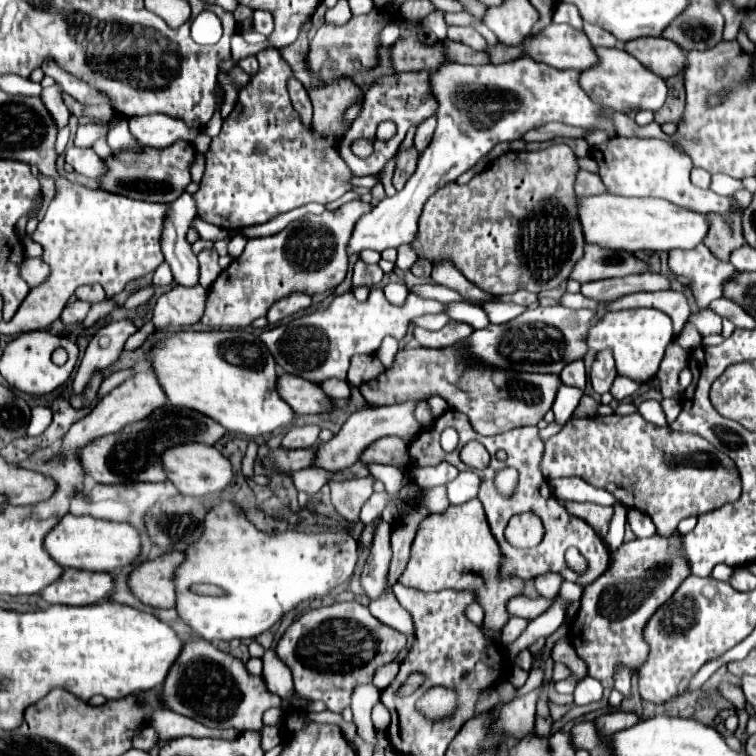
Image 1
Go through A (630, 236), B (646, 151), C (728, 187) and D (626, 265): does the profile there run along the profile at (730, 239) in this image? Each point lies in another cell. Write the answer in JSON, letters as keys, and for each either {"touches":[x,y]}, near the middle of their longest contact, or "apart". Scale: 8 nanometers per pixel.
{"A":{"touches":[708,229]},"B":{"touches":[722,219]},"C":"apart","D":"apart"}

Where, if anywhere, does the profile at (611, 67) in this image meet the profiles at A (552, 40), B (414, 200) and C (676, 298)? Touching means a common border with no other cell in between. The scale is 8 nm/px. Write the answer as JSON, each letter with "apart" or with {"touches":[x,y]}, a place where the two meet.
{"A":{"touches":[597,62]},"B":{"touches":[590,97]},"C":"apart"}

